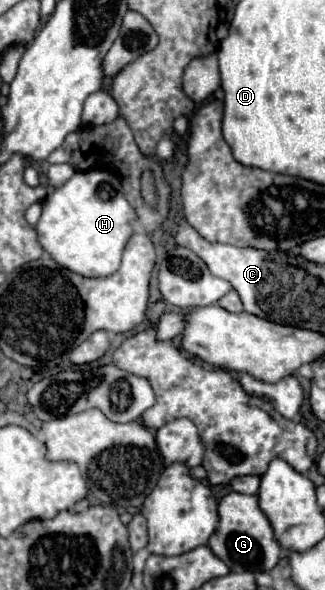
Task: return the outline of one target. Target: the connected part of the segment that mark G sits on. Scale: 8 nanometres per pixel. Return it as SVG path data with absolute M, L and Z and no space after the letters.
M230 492L218 502L218 528L208 540L208 548L232 570L246 570L246 572L268 572L280 560L280 544L272 536L272 528L268 518L258 506L258 496Z

